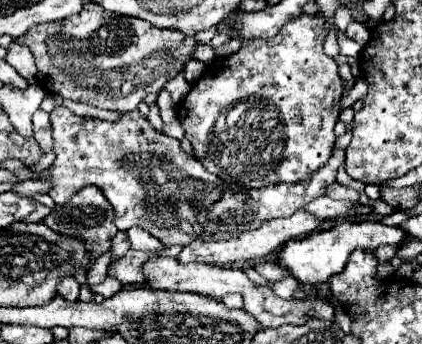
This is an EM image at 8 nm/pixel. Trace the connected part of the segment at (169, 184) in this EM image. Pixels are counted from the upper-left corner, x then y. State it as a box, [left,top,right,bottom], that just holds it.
[50,107,344,245]

